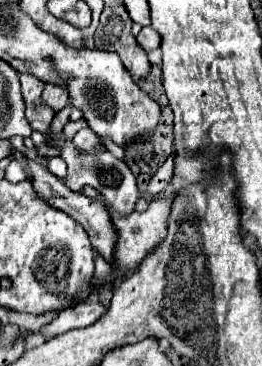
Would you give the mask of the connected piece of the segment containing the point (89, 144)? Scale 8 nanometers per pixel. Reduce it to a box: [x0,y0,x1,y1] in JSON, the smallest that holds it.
[75,128,105,154]

